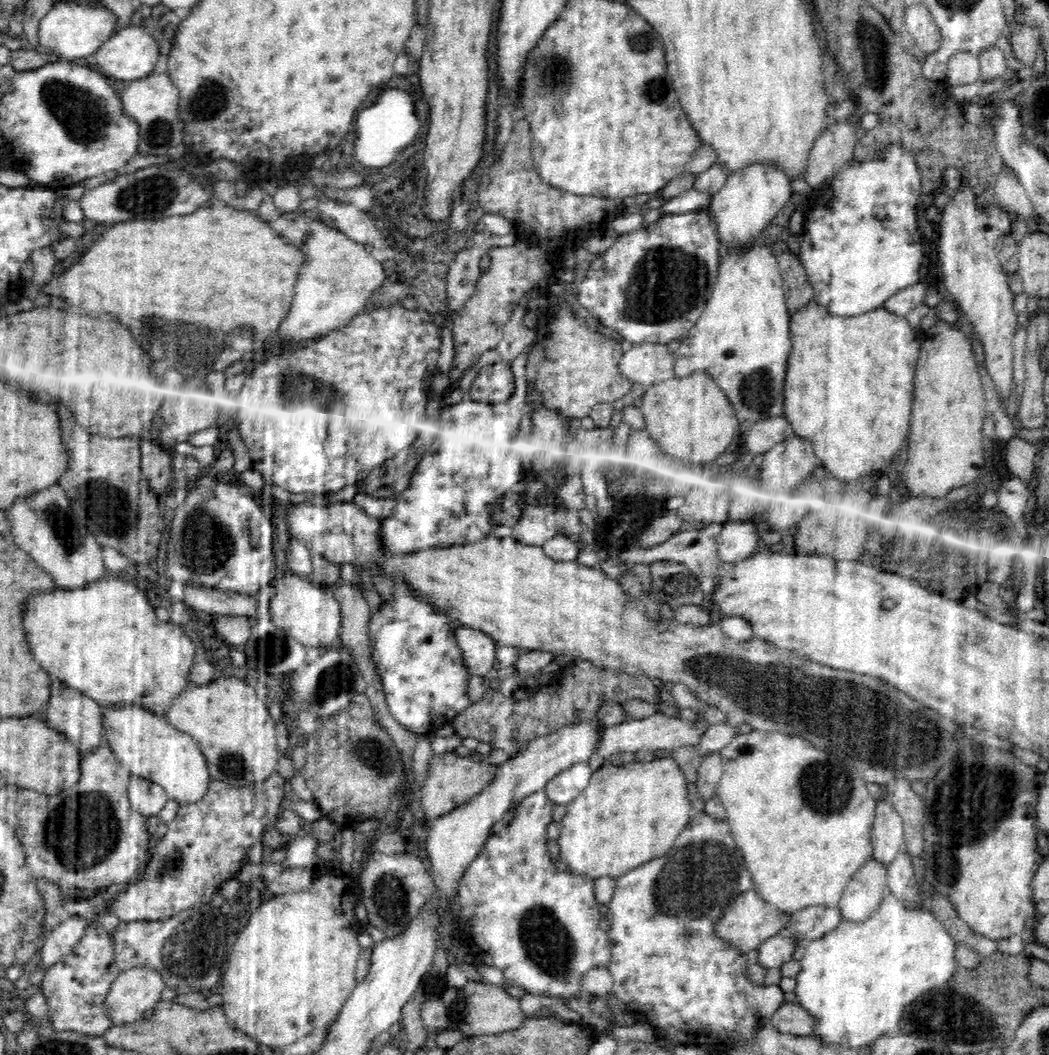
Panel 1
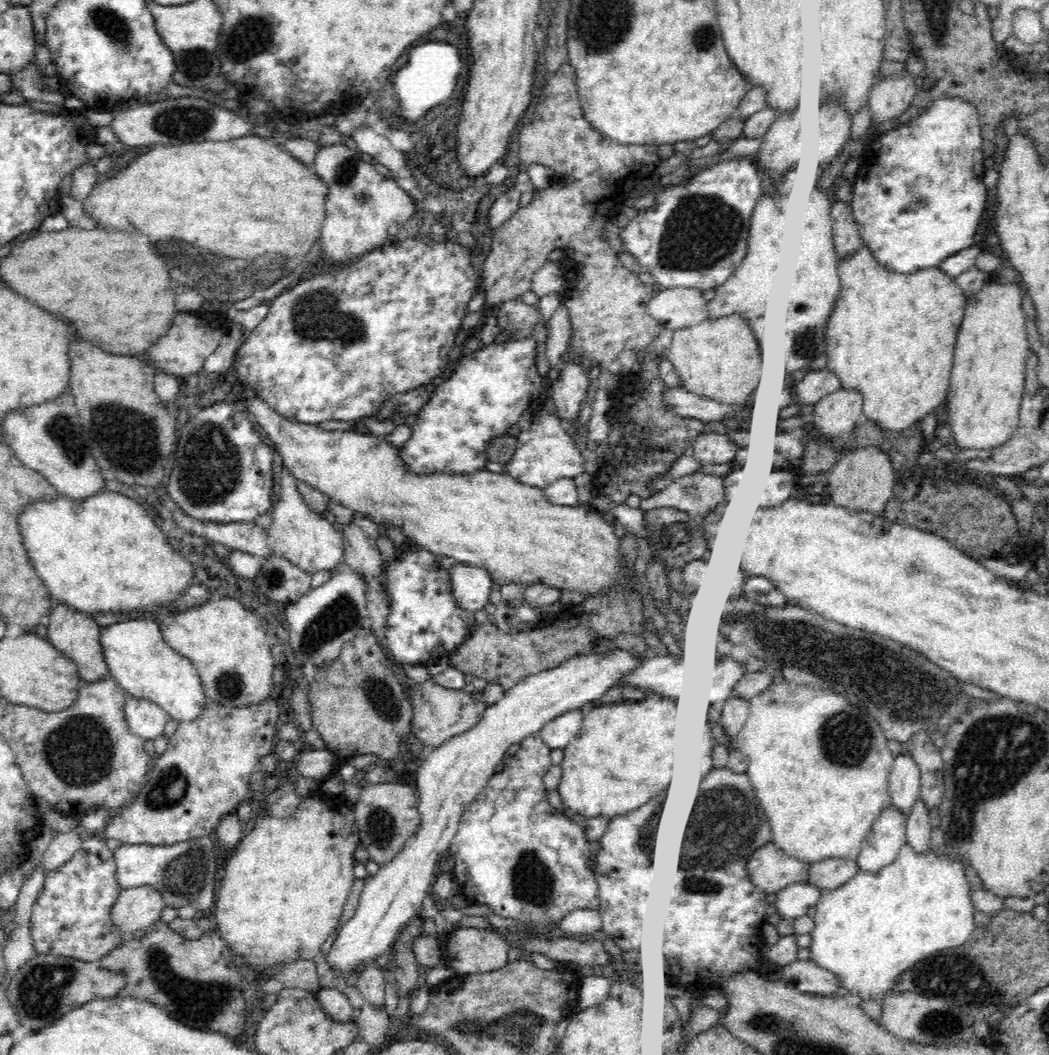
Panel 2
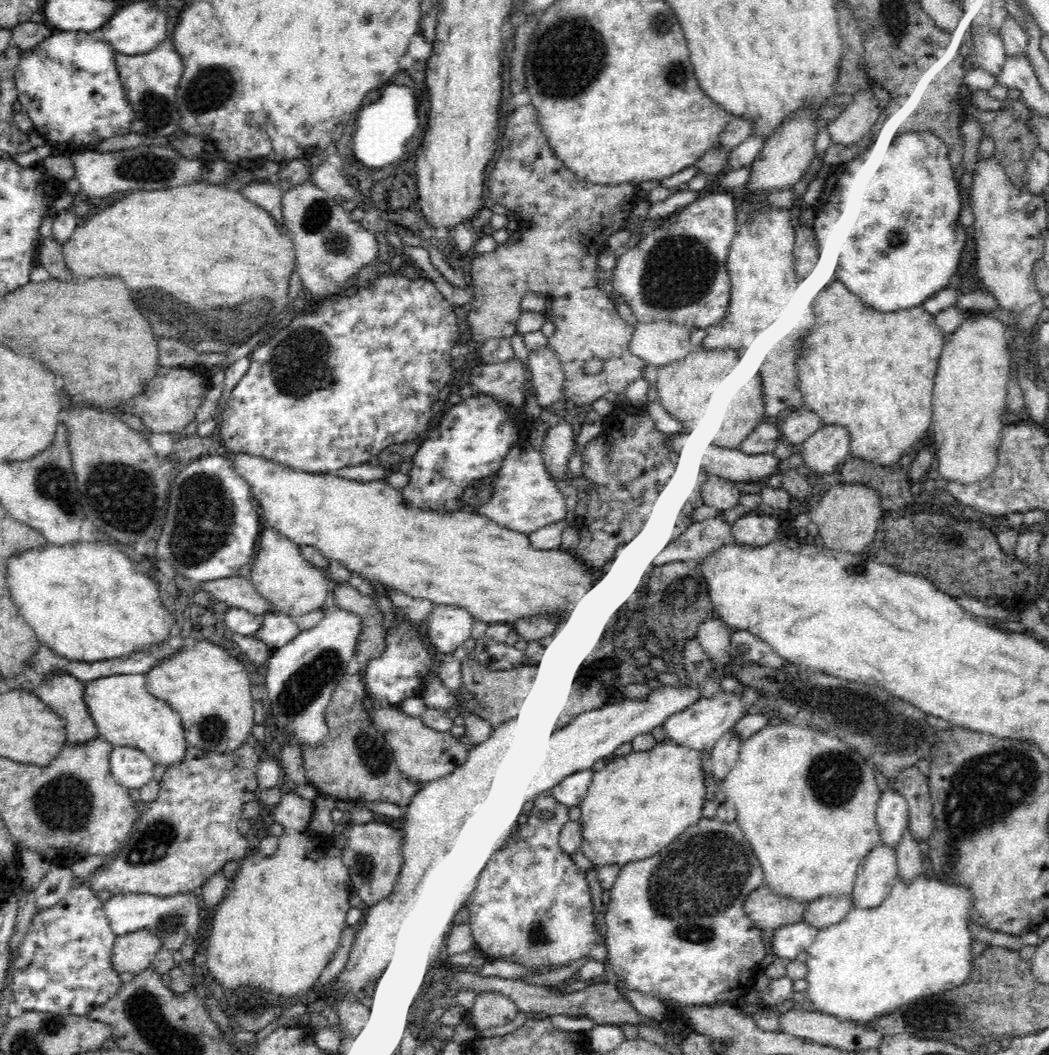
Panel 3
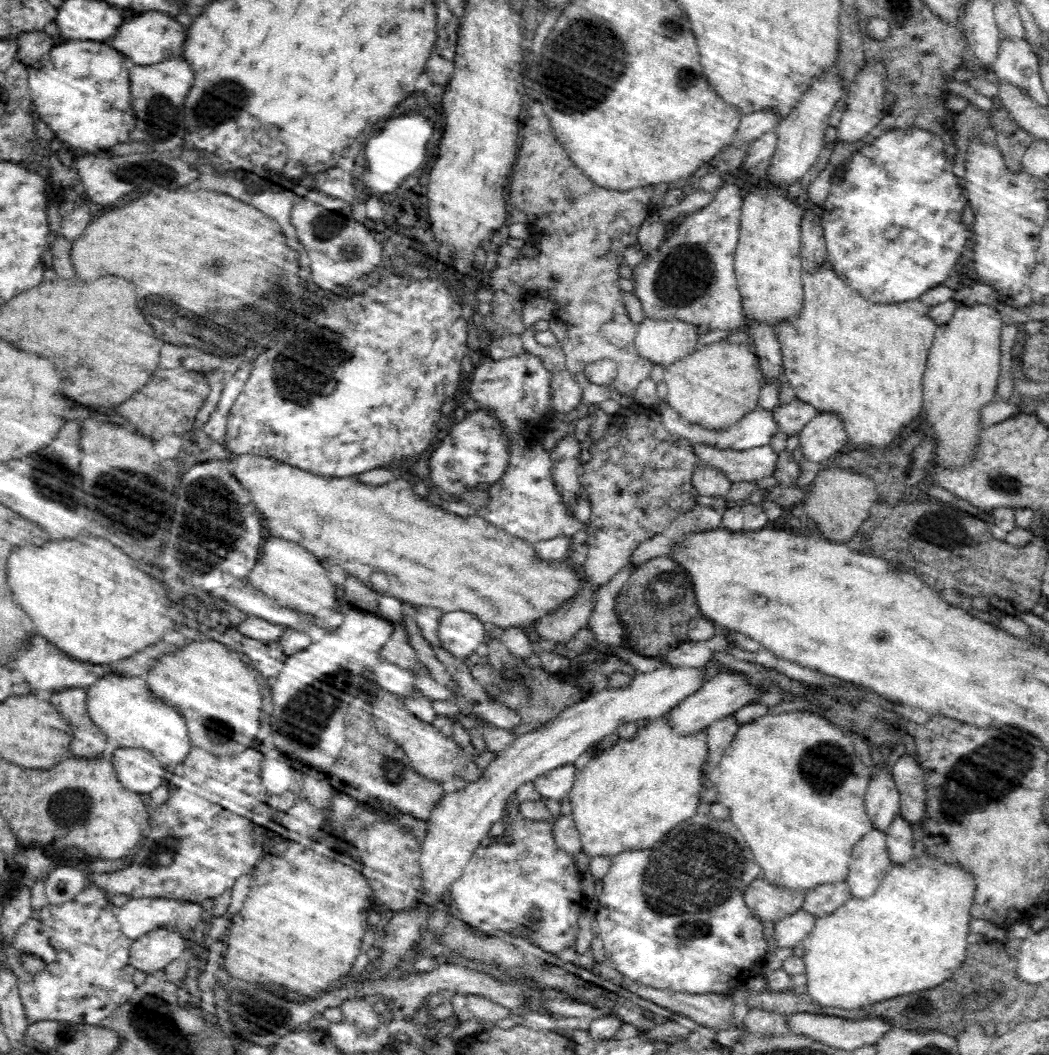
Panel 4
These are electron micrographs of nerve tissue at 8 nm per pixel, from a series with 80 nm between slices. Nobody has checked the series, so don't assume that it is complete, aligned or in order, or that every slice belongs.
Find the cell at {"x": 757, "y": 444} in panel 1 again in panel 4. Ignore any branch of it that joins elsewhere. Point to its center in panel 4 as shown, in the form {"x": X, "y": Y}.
{"x": 790, "y": 419}

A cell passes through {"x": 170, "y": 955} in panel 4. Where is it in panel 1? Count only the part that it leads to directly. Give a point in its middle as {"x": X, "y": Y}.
{"x": 136, "y": 990}

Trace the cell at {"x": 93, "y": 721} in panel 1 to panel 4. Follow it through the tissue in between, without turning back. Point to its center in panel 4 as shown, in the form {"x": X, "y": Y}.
{"x": 89, "y": 741}

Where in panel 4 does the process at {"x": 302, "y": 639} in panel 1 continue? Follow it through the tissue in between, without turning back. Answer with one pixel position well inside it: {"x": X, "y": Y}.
{"x": 287, "y": 573}

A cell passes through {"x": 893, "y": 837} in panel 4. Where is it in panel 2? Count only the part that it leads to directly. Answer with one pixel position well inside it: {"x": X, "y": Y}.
{"x": 918, "y": 831}

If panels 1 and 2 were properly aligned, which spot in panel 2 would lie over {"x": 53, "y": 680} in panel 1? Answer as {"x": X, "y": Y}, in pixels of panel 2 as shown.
{"x": 56, "y": 599}

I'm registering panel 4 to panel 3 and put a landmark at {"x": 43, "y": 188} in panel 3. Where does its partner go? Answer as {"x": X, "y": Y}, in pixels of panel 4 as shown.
{"x": 54, "y": 194}

